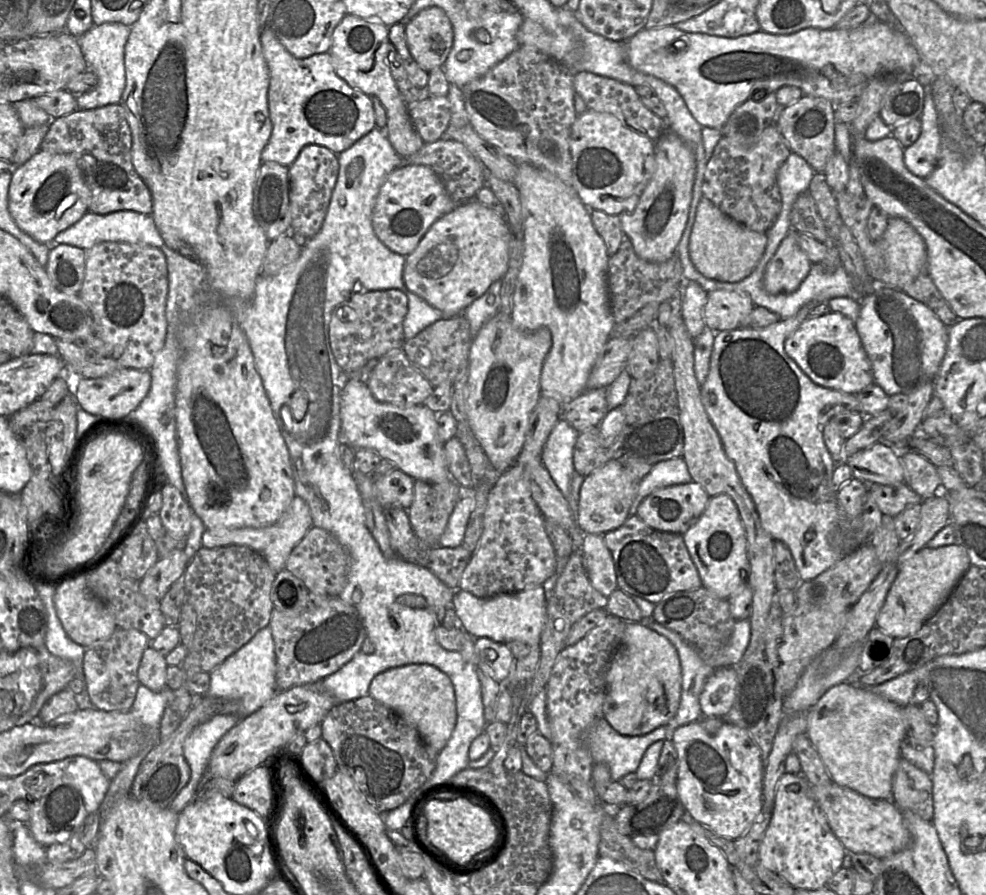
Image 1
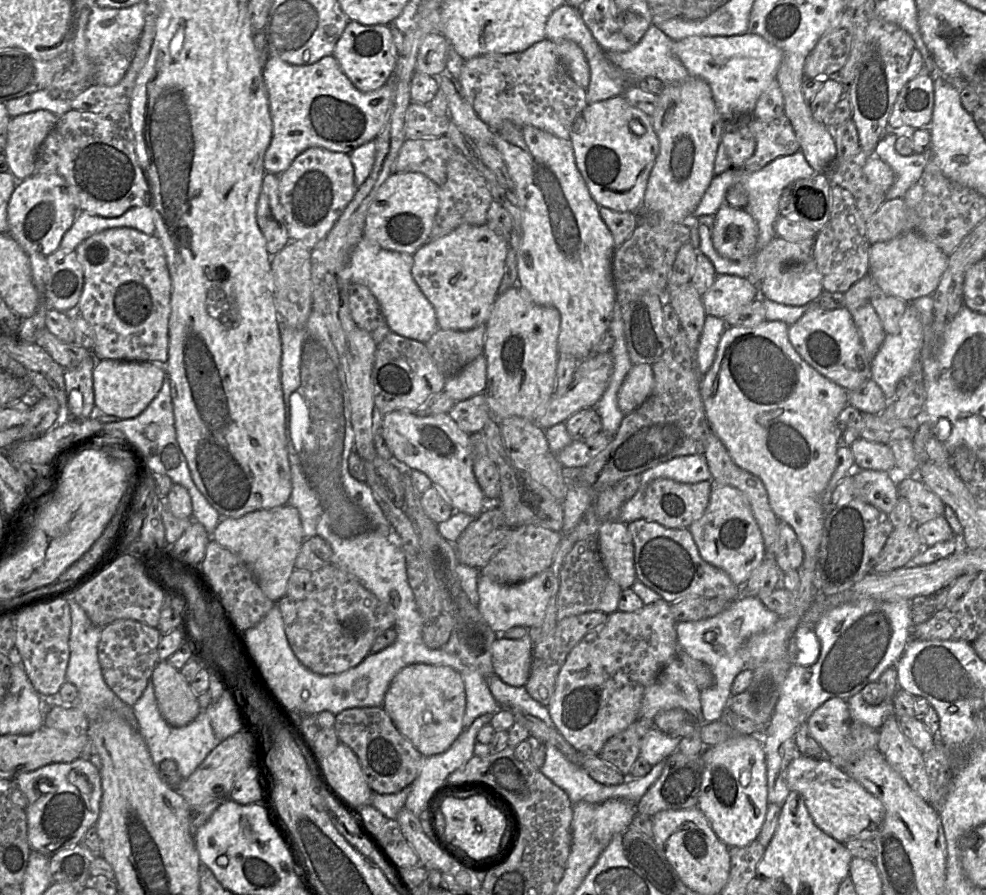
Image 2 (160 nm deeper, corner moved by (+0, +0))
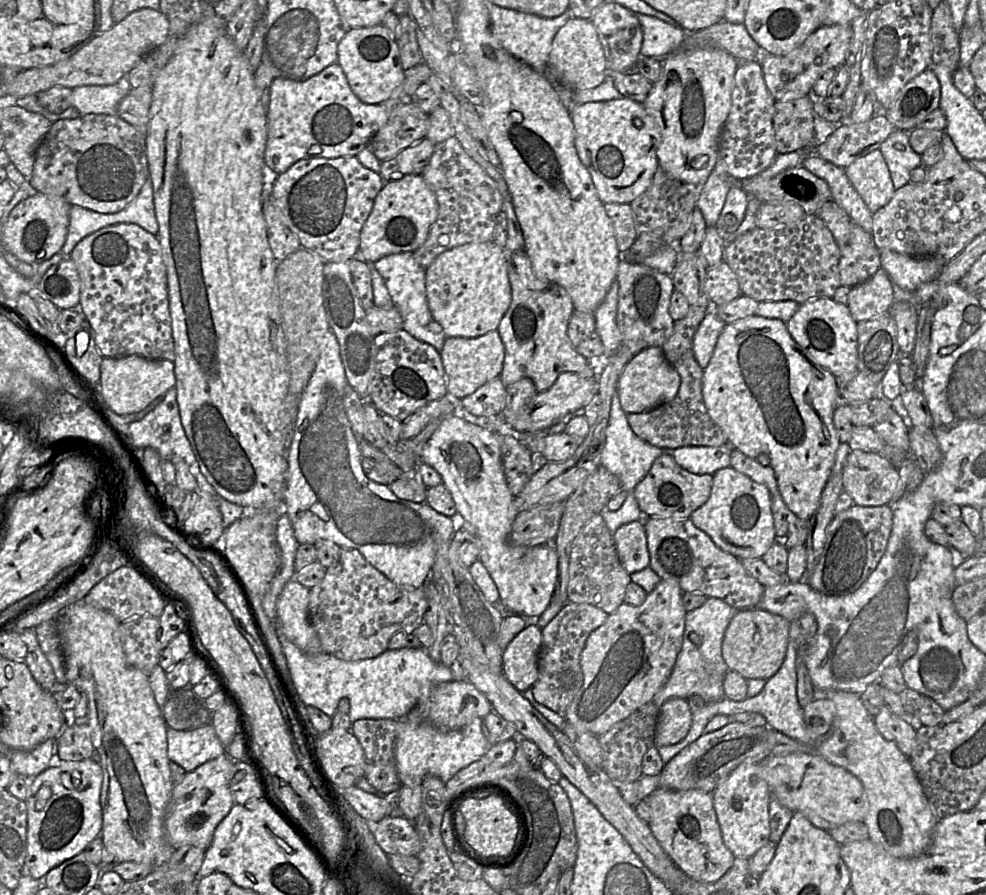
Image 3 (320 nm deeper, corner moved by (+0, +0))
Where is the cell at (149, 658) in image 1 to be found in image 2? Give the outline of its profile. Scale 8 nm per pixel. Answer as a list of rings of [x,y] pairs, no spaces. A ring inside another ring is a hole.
[[[159,661],[150,679],[159,711],[173,727],[182,727],[192,722],[201,712],[197,697],[180,670],[168,661]]]

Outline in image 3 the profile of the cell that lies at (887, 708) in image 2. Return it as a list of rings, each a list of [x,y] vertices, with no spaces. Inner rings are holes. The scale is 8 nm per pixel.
[[[789,636],[784,661],[779,670],[766,681],[762,691],[758,695],[747,697],[742,701],[734,701],[725,697],[723,700],[718,702],[707,703],[702,710],[693,715],[690,730],[682,741],[674,745],[658,747],[658,751],[663,762],[669,762],[687,745],[697,740],[703,734],[704,728],[708,722],[716,715],[733,716],[740,712],[756,712],[766,718],[767,726],[769,728],[807,746],[815,747],[818,743],[822,742],[820,737],[813,737],[810,735],[803,720],[804,709],[801,708],[797,699],[796,657],[796,640]]]

